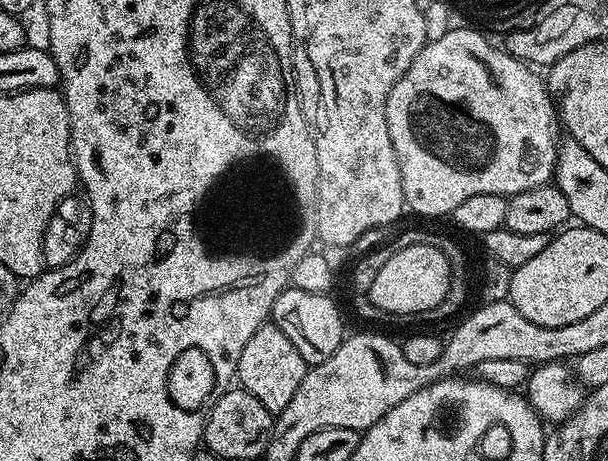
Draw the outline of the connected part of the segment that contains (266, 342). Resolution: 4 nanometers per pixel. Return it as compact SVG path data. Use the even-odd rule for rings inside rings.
M266 323L259 327L259 331L255 331L255 335L251 335L251 339L247 339L243 355L239 355L236 380L240 388L255 395L255 399L259 399L267 411L276 415L283 411L283 407L287 407L287 403L291 403L299 383L303 383L306 368L303 355L295 351L295 343L291 343L291 339L287 339L277 325Z

